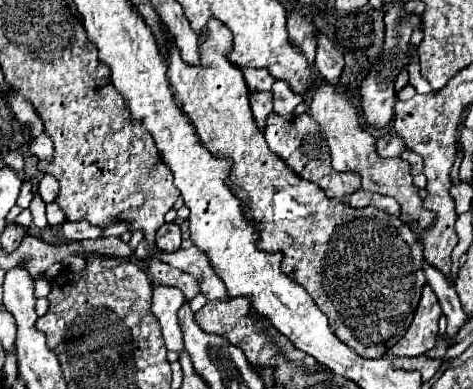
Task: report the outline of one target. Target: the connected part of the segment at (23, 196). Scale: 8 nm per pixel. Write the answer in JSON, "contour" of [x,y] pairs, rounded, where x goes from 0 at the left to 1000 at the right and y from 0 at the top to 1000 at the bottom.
{"contour":[[[53,465],[44,478],[36,527],[40,527],[44,537],[57,537],[57,532],[61,532],[61,522],[66,522],[66,512],[70,512],[68,476],[66,470]]]}

